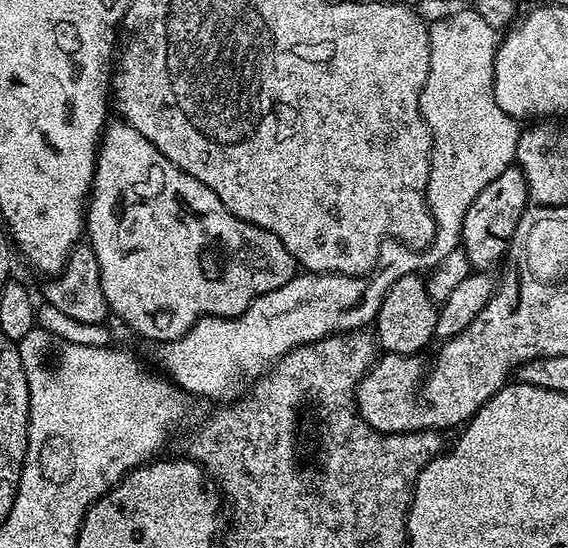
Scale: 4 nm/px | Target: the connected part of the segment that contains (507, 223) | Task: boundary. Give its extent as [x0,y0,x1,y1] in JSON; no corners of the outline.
[461,167,527,271]

